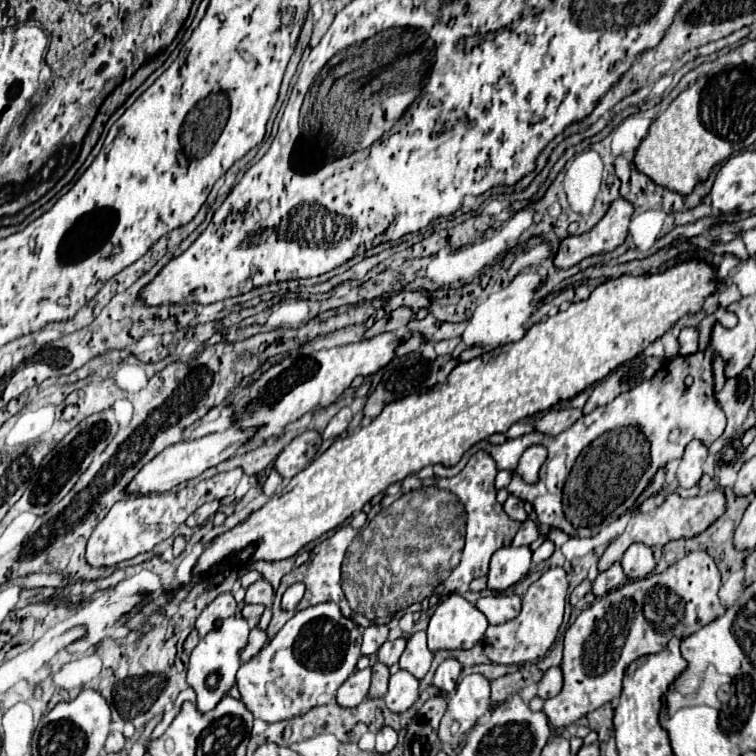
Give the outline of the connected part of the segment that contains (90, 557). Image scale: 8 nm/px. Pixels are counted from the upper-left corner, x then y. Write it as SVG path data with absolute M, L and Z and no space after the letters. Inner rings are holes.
M242 468L216 474L208 480L198 484L190 484L184 490L172 490L168 494L146 494L146 496L132 496L128 500L120 500L112 506L108 516L94 528L88 546L86 546L86 562L94 568L116 566L118 562L130 560L136 554L152 550L156 544L170 538L186 518L198 510L202 504L220 500L224 496L232 496L238 482L242 478Z

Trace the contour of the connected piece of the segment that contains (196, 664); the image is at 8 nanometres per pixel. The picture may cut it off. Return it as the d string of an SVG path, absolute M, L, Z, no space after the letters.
M230 616L218 620L216 630L208 632L200 640L200 644L192 650L190 664L188 664L188 684L196 692L200 712L212 710L220 702L220 698L234 686L234 676L236 670L240 668L240 650L248 644L248 634L250 634L248 622L244 618Z

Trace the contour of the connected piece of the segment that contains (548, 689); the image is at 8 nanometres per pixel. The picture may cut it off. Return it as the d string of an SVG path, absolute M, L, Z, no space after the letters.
M552 666L548 668L548 672L544 672L542 680L538 682L538 696L542 700L552 698L560 692L560 688L562 688L562 670L560 666Z

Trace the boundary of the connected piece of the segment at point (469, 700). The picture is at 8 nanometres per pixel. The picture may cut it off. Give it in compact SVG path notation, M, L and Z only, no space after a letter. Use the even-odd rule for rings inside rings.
M468 674L456 686L456 692L448 700L446 714L442 716L438 738L456 746L458 738L468 732L478 718L488 712L490 682L482 674ZM458 722L458 728L456 728Z

